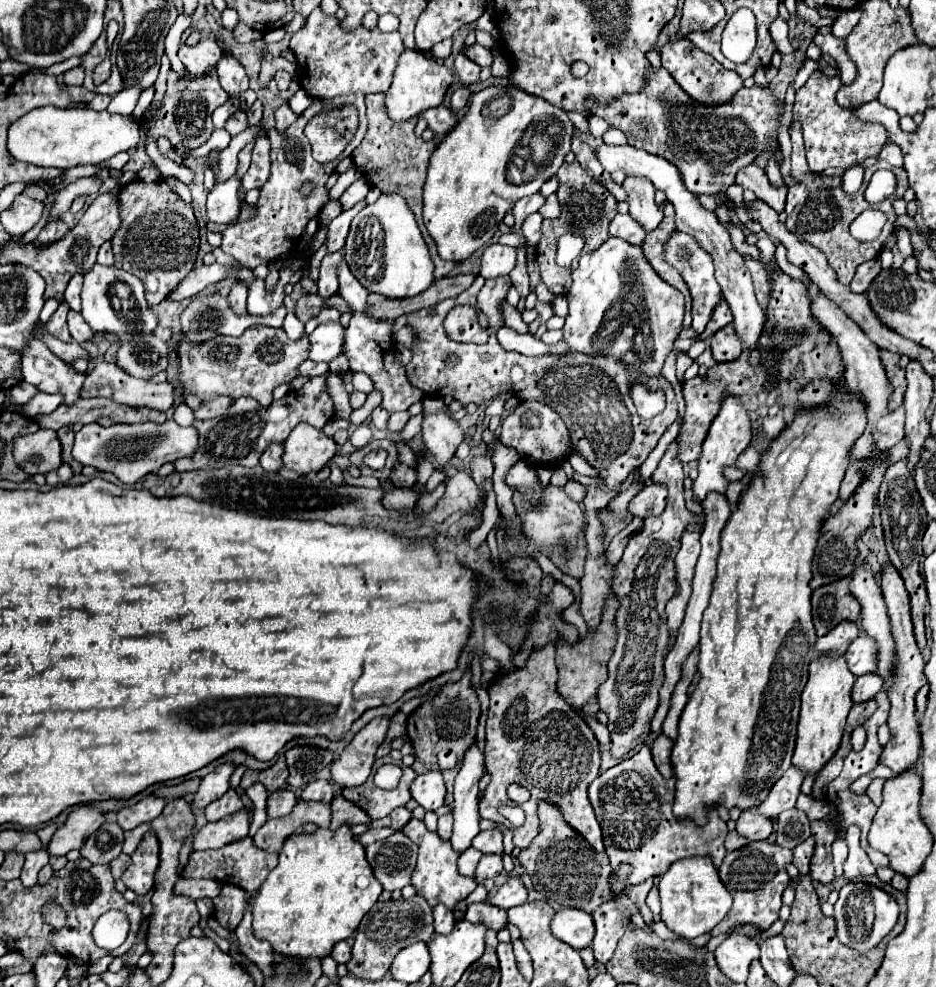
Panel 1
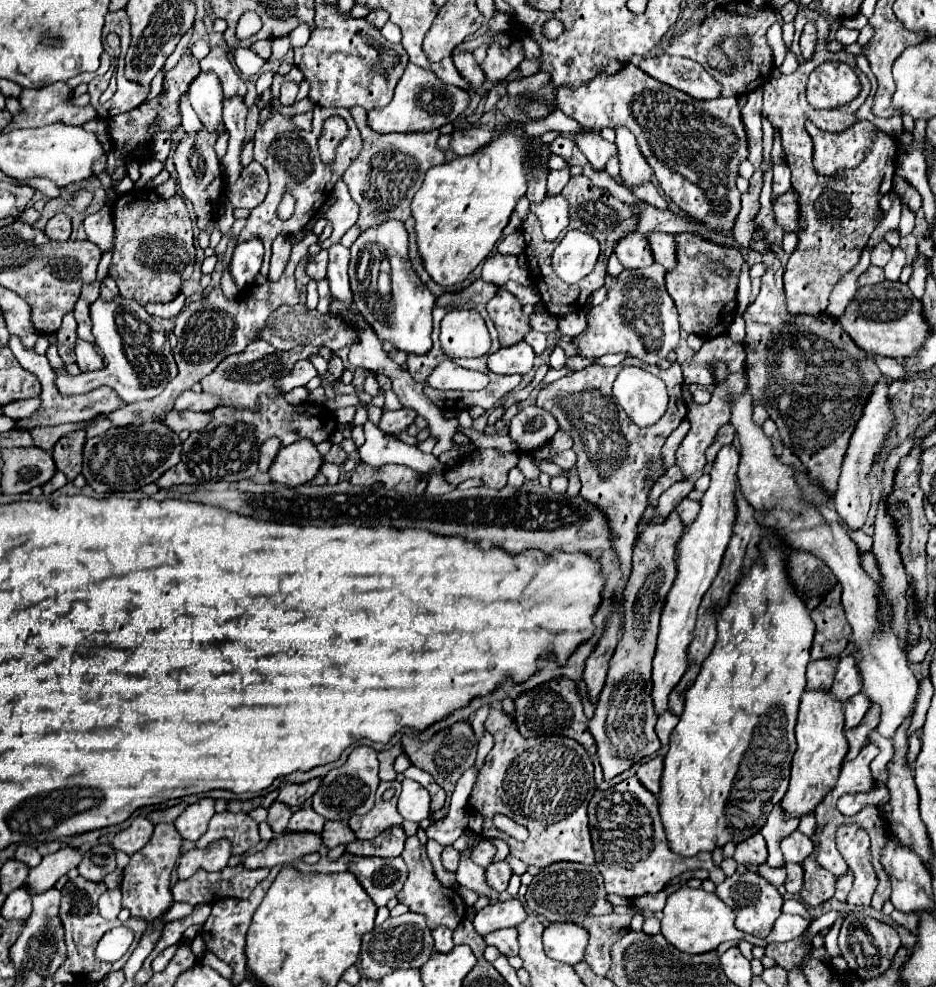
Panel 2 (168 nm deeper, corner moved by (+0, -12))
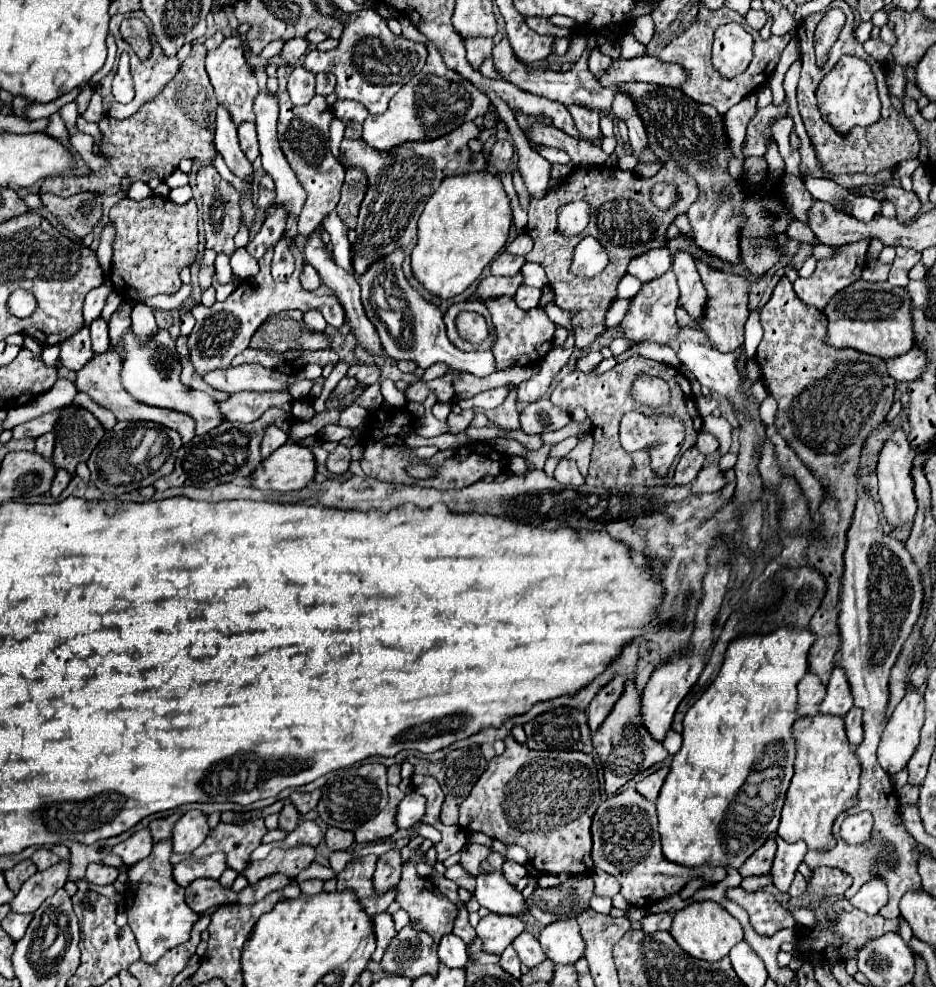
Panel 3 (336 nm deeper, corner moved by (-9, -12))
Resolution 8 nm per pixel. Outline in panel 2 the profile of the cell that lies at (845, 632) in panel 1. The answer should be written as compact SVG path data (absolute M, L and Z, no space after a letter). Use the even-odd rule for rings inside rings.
M838 659L810 661L806 671L806 691L828 691L834 681L834 667Z

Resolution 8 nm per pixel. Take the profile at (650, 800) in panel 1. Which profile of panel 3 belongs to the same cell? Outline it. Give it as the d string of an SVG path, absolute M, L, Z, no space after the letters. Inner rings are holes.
M633 787L617 791L605 799L593 815L593 851L591 857L597 869L613 875L621 885L621 895L627 903L635 907L649 907L661 897L673 895L685 887L695 877L705 877L707 881L723 881L723 867L685 867L665 859L661 851L661 835L657 831L657 811L655 803L643 799Z

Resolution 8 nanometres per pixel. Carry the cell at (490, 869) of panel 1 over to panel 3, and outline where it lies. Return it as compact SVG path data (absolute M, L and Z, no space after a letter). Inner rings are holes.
M505 861L505 863L503 863L503 875L505 875L505 879L507 879L511 885L515 885L519 879L523 879L523 877L527 875L527 869L525 869L523 865L515 863L515 861Z

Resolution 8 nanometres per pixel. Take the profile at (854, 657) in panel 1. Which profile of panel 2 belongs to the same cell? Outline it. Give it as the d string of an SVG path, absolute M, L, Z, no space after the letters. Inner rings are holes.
M848 655L842 659L842 663L838 661L838 665L836 665L836 675L834 675L834 683L830 687L830 695L834 699L838 699L840 703L844 703L858 691L862 691L862 677L854 665L854 659L850 659L850 655Z

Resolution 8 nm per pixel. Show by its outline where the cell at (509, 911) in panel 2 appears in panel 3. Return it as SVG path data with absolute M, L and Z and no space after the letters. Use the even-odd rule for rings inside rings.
M489 913L475 927L477 935L483 939L483 951L487 953L503 953L505 947L525 929L525 921L521 917L511 915L495 915Z

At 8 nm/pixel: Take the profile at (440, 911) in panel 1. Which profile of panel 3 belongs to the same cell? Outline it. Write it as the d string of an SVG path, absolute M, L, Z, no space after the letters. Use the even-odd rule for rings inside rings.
M455 933L443 935L443 939L439 943L439 959L447 967L465 967L467 951L465 951L463 939L457 937Z

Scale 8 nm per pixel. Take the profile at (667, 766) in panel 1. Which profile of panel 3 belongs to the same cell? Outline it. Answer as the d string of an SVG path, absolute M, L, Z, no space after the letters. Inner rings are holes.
M661 767L661 769L657 769L655 773L651 773L651 775L647 775L645 779L641 779L641 781L635 785L635 789L637 789L643 797L647 797L649 801L655 801L657 795L659 795L659 791L661 791L661 785L663 785L667 773L669 773L669 767Z

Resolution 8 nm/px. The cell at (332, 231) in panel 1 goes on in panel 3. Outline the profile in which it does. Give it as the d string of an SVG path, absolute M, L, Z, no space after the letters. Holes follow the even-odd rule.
M305 263L305 267L303 267L303 273L301 273L301 285L303 285L303 289L307 289L307 291L313 291L313 289L321 287L319 273L317 273L309 263Z

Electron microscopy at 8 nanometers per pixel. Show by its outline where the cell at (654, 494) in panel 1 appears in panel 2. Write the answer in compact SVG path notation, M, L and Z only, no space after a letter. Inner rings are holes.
M686 479L674 483L668 491L664 491L664 493L660 495L658 505L656 505L656 509L654 509L656 517L666 517L666 515L670 515L672 509L674 509L690 491L694 491L694 483L690 483L690 481L686 481Z

